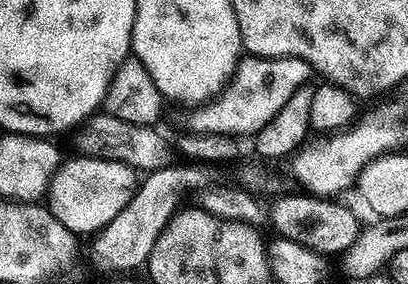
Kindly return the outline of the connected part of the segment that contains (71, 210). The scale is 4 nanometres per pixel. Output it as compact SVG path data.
M72 155L72 158L61 160L48 184L46 206L75 235L95 235L112 222L114 215L130 203L136 193L138 184L137 170L126 163L103 161L97 157L82 157Z

